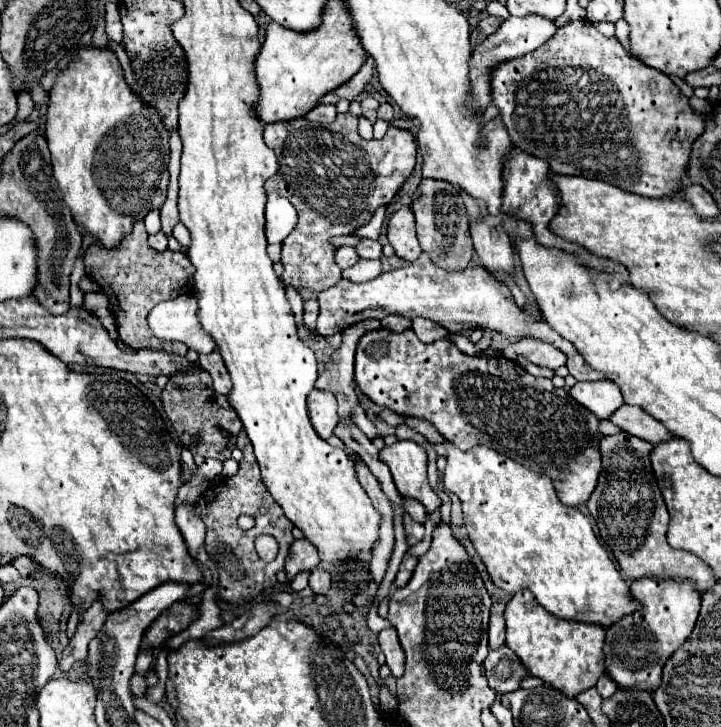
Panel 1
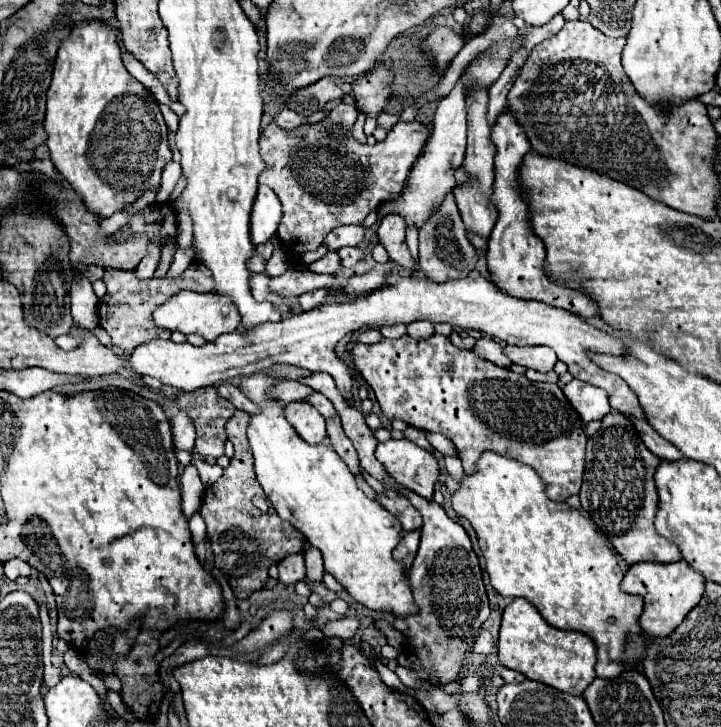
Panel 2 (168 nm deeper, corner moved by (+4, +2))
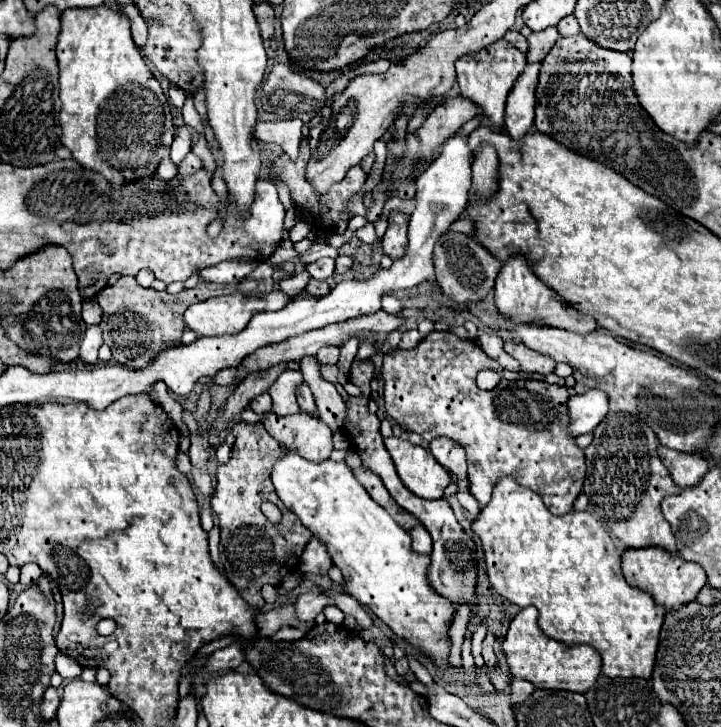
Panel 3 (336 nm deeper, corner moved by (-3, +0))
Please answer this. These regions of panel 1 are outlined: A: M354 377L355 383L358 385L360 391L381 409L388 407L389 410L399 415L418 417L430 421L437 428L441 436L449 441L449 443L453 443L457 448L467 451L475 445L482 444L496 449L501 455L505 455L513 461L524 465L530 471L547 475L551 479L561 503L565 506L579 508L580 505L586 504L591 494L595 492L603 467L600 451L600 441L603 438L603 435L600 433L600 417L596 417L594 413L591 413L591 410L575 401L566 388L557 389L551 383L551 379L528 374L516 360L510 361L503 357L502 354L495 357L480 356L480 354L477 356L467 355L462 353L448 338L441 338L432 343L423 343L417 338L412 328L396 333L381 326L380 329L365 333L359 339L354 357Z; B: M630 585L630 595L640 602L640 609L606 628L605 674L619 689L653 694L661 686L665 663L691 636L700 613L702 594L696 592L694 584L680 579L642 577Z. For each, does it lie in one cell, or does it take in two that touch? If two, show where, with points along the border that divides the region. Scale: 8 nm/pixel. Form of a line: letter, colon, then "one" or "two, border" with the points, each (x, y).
A: one
B: one

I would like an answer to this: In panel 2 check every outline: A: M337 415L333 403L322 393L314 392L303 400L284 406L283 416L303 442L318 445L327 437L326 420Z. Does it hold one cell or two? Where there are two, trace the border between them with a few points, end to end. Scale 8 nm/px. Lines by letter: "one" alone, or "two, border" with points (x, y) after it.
A: two, border (301, 400), (308, 402), (326, 419)

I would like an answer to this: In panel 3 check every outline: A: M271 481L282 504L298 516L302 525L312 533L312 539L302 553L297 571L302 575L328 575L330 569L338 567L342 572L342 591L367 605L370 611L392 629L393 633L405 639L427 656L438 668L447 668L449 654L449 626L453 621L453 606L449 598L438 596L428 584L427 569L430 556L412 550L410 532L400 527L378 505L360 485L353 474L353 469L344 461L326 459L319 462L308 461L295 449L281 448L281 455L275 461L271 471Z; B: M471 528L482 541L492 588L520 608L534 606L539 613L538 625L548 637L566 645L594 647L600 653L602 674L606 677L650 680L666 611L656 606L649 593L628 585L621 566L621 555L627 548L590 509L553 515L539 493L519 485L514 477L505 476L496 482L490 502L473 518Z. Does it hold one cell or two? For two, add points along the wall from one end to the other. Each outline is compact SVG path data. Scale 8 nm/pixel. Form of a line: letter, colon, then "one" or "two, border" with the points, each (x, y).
A: two, border (312, 536), (316, 537), (325, 546), (332, 565)
B: one

